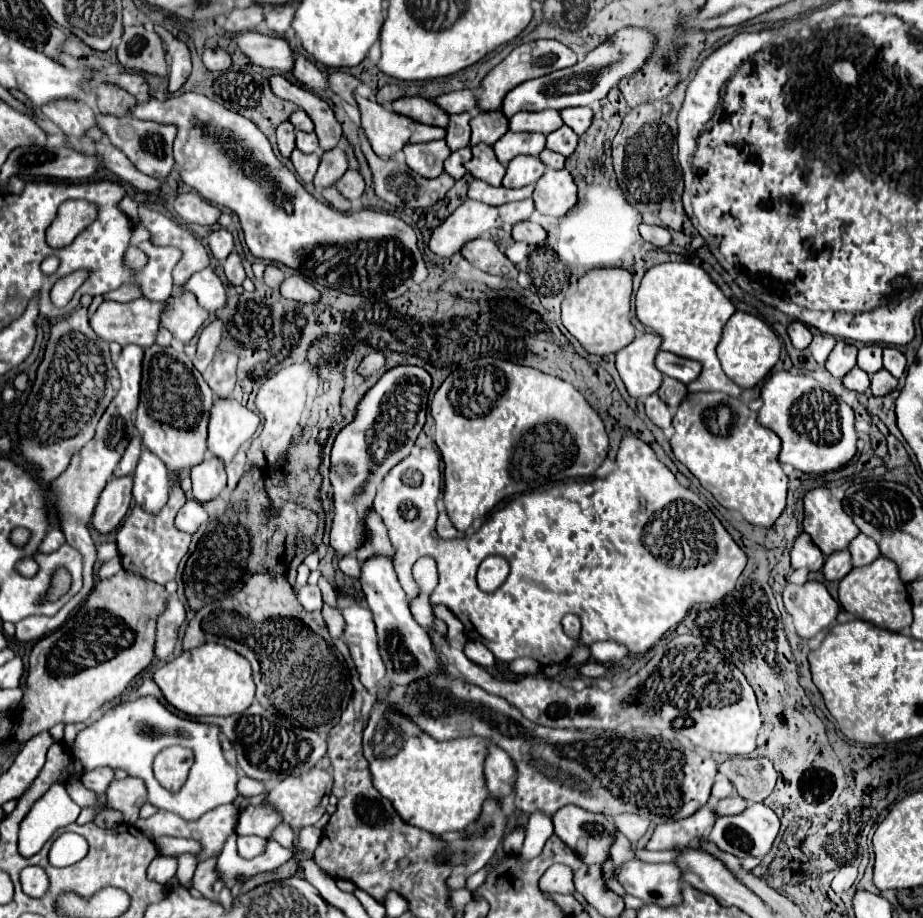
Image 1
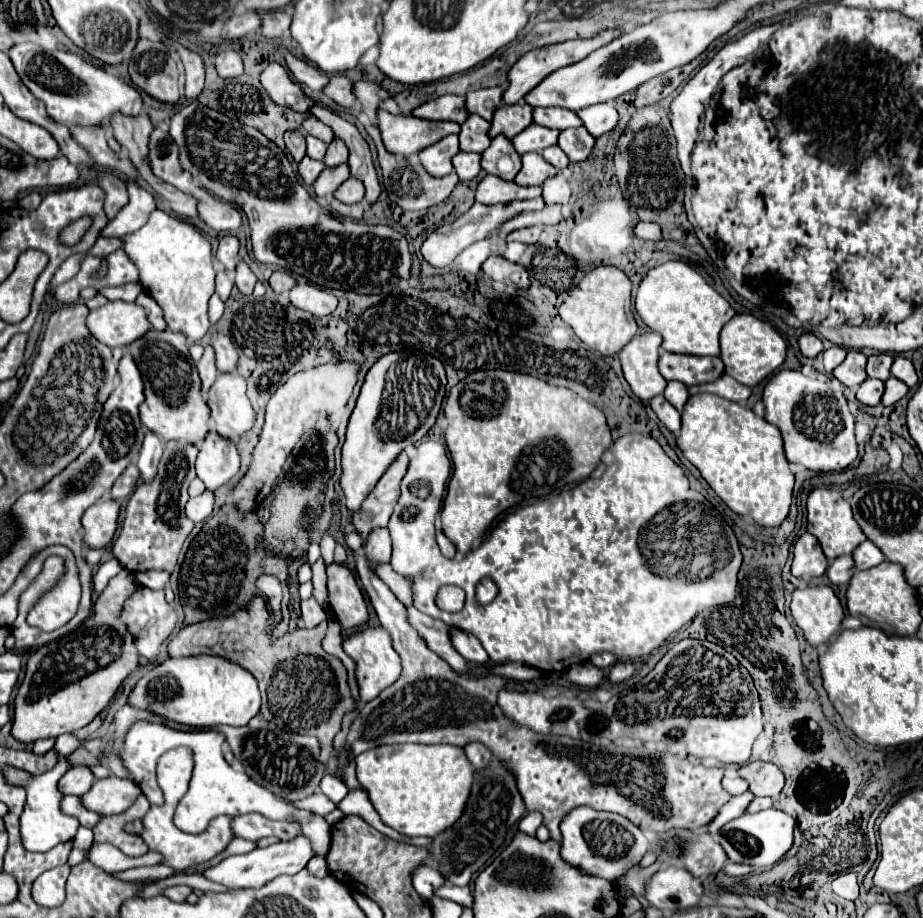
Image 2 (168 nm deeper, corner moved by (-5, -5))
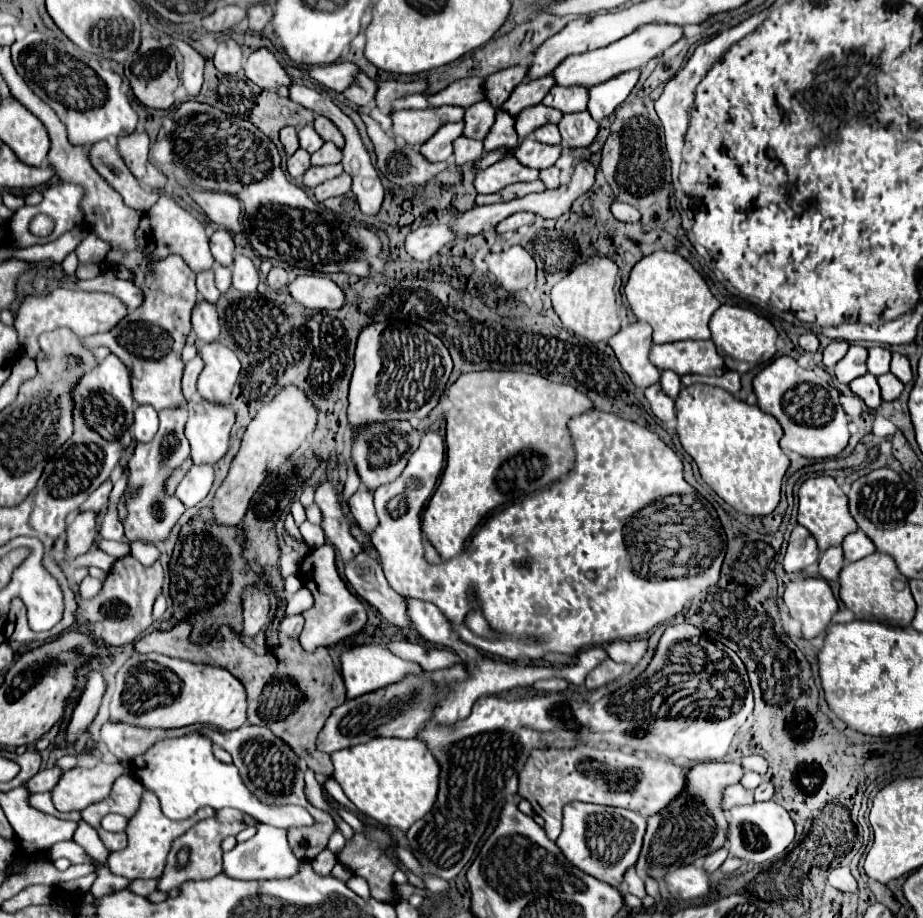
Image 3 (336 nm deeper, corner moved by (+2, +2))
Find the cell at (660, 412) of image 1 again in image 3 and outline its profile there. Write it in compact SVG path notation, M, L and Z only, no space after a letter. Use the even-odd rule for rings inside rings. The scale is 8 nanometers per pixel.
M660 384L646 388L644 394L646 394L646 400L650 402L650 408L656 414L656 418L660 418L662 422L674 420L674 400L662 392Z

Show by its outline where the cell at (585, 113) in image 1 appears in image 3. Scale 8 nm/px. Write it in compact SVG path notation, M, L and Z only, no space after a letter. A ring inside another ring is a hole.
M638 70L626 72L622 76L616 76L614 80L608 80L606 84L598 84L588 90L588 112L590 116L600 122L602 118L610 116L632 92L632 88L638 82Z

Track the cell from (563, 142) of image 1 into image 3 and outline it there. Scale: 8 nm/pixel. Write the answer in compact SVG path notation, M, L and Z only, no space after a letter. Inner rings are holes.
M584 110L578 114L564 116L558 124L558 130L562 142L568 144L570 148L586 148L592 144L592 140L598 134L598 122L594 122L590 114Z

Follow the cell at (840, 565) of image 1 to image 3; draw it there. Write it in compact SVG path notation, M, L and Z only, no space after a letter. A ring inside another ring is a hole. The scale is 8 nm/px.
M828 548L820 560L820 576L826 580L836 580L840 576L840 570L844 568L844 552L842 548Z

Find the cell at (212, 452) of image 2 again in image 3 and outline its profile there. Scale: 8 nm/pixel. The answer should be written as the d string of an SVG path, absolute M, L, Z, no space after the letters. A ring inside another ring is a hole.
M206 400L188 404L186 438L192 446L192 462L216 466L230 448L230 428L234 424L232 408L218 408Z

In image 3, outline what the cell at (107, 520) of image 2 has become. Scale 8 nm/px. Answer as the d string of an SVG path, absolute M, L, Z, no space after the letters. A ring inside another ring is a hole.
M92 510L80 512L76 516L76 520L66 528L66 532L68 532L66 556L74 558L74 556L80 556L80 554L86 554L92 548L94 538L98 534L98 530L96 530L96 512L92 512Z

